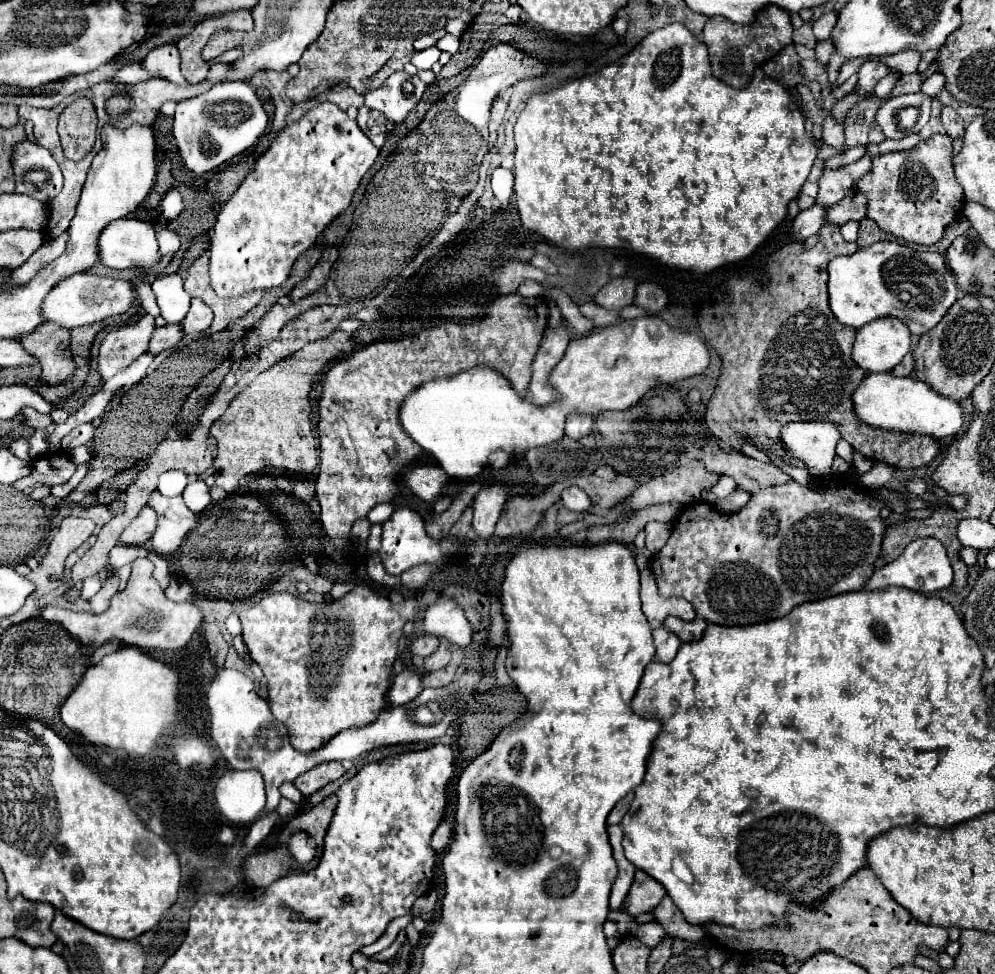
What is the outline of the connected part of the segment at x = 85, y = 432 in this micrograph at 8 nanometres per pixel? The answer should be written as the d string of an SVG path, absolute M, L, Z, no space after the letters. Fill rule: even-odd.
M86 422L86 424L76 426L76 428L62 440L62 448L64 448L64 450L72 450L72 448L76 448L76 446L80 446L80 444L90 442L92 436L94 436L94 430L96 430L96 428L94 428L92 422Z

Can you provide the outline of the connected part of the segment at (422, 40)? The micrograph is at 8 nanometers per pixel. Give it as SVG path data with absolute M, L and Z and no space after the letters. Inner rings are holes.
M440 28L440 30L436 30L436 32L430 32L430 34L424 34L424 36L420 36L420 38L414 42L414 48L416 48L416 50L430 48L430 46L434 46L434 44L436 44L436 40L438 40L438 38L442 38L444 34L446 34L446 30L444 30L444 28Z

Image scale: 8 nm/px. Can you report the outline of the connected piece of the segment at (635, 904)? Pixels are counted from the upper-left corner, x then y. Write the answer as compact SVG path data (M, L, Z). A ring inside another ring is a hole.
M636 870L634 884L624 902L624 912L632 914L632 916L650 912L660 904L660 900L664 896L666 896L666 890L664 890L664 886L660 886L660 882L652 880L644 870Z

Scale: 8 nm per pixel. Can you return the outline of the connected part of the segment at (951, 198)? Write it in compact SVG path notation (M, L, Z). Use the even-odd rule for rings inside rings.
M936 134L912 150L888 152L872 158L872 168L856 182L860 194L868 198L866 216L884 232L914 244L936 244L944 228L952 224L964 208L964 190L956 182L952 168L952 138Z

